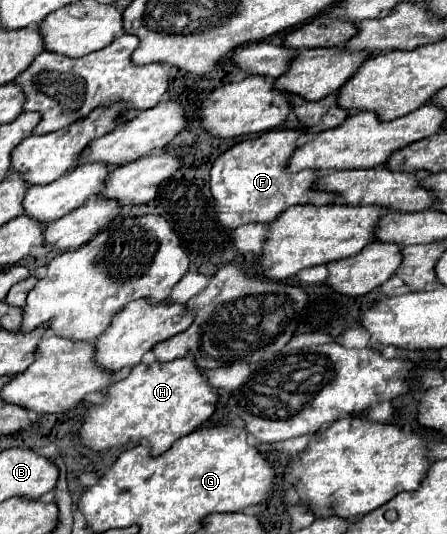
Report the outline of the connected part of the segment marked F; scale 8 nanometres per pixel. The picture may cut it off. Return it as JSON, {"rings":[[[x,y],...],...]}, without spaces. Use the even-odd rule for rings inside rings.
{"rings":[[[304,130],[266,132],[260,138],[232,146],[216,158],[210,170],[210,192],[214,196],[218,222],[226,230],[234,230],[242,224],[270,224],[278,214],[296,204],[332,204],[334,194],[310,188],[318,178],[314,170],[302,170],[296,174],[286,172],[286,162],[296,150],[296,140],[302,134]]]}

